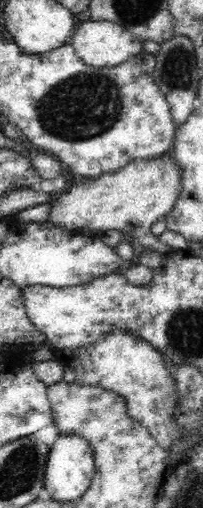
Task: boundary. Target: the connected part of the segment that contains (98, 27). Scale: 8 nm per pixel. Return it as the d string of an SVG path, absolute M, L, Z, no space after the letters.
M100 20L81 23L70 35L69 45L74 48L76 55L82 62L94 68L117 67L143 50L139 39L127 31L125 27L119 23Z

